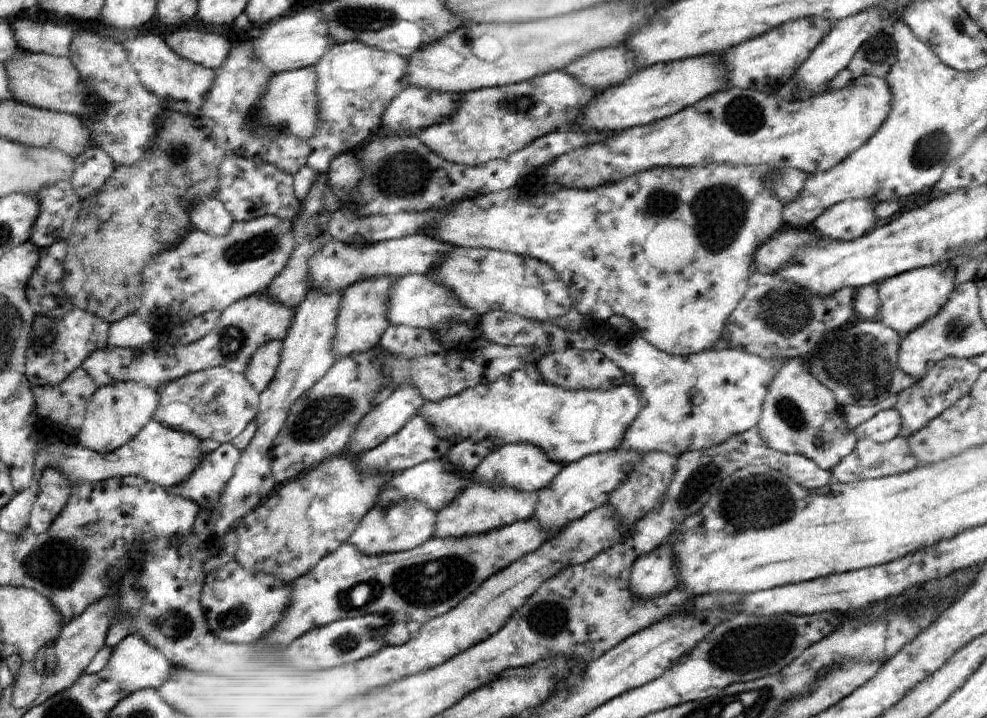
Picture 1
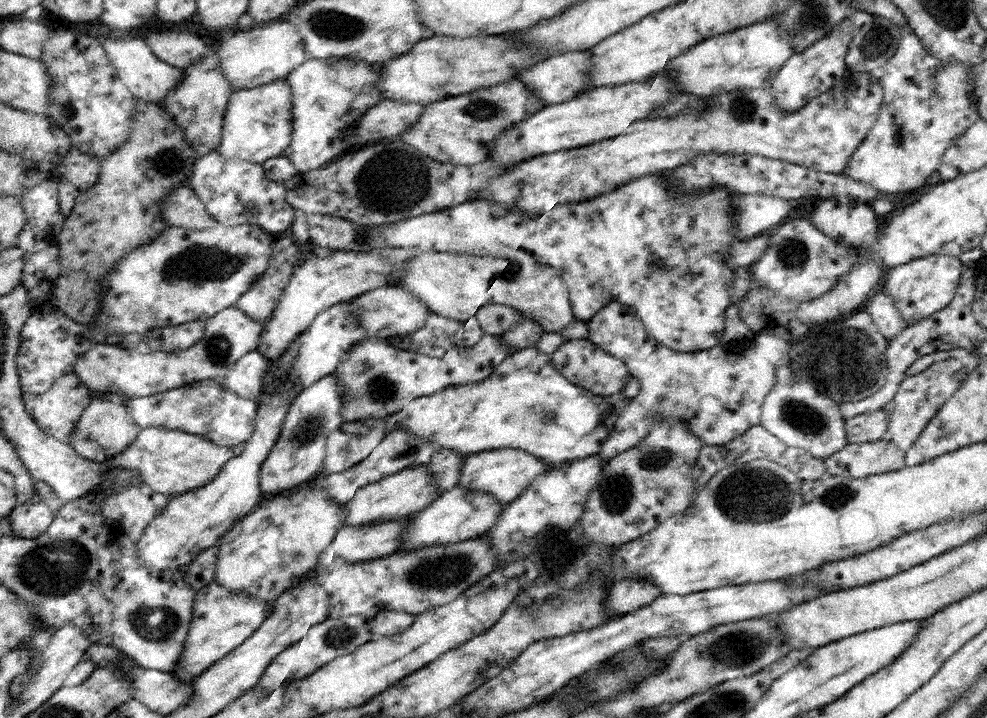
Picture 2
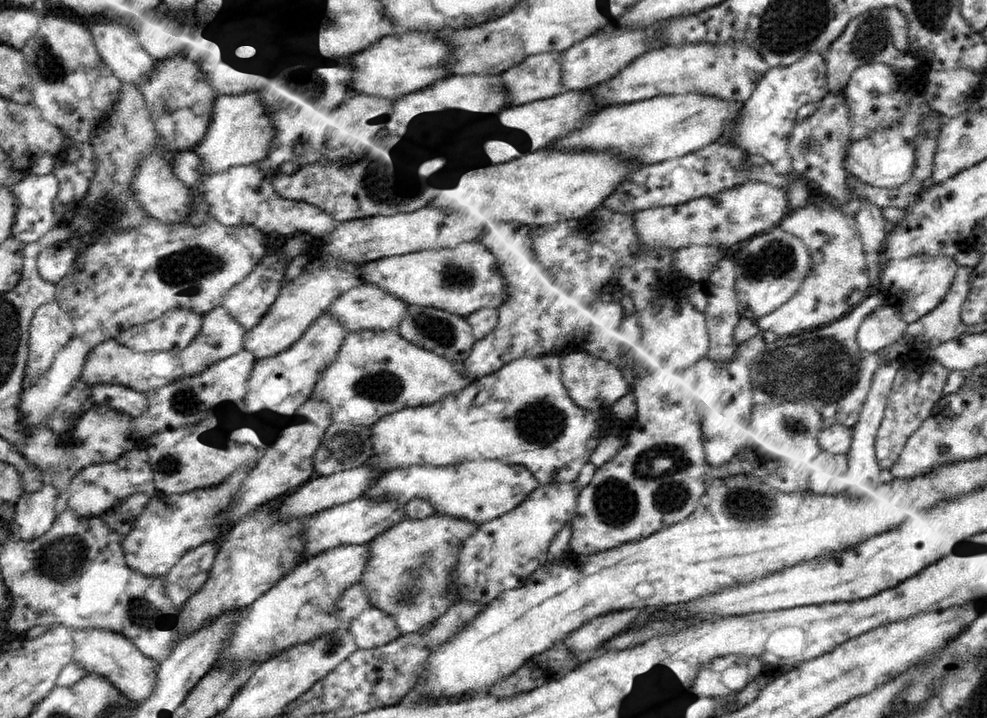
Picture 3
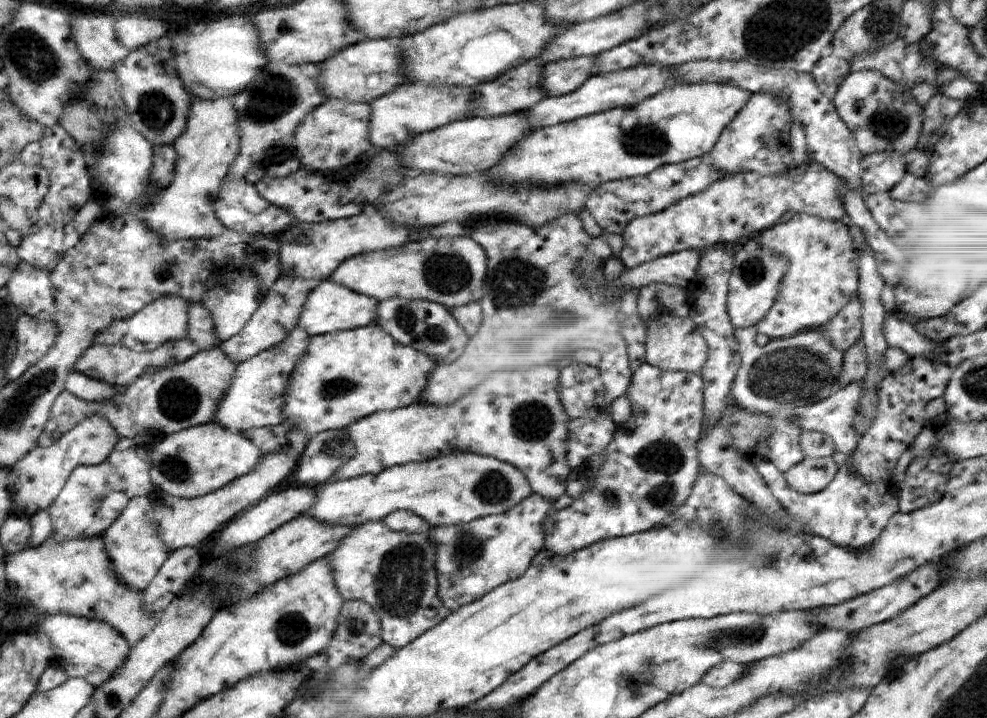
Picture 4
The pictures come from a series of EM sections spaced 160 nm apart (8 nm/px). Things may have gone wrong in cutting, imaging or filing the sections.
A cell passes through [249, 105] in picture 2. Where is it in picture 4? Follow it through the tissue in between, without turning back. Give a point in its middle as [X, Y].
[186, 210]

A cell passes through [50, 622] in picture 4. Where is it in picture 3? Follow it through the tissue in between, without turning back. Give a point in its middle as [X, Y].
[101, 652]

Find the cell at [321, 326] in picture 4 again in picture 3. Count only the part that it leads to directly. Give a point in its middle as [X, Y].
[366, 307]

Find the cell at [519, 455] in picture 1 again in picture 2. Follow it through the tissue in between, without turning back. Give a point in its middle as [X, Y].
[505, 474]

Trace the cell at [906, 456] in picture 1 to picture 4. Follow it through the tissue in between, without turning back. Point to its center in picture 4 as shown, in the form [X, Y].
[813, 475]

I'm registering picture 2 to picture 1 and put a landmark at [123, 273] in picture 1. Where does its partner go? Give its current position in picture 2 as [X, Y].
[119, 279]

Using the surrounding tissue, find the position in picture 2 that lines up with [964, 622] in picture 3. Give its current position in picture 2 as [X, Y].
[965, 614]

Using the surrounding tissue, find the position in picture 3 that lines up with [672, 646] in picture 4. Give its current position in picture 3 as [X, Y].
[675, 648]

